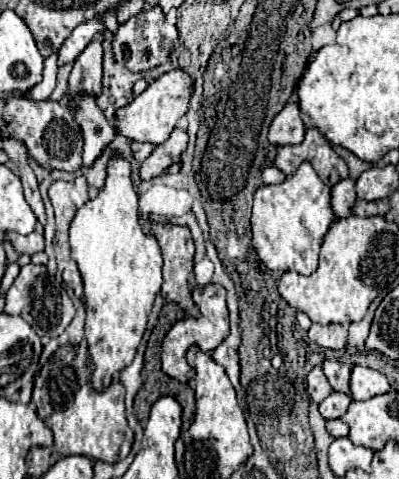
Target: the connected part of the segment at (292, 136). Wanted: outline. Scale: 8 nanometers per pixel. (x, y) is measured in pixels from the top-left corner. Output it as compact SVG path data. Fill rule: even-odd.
M289 101L283 111L275 117L269 129L269 141L273 145L295 145L301 143L305 135L305 125L301 119L301 111L297 101Z

